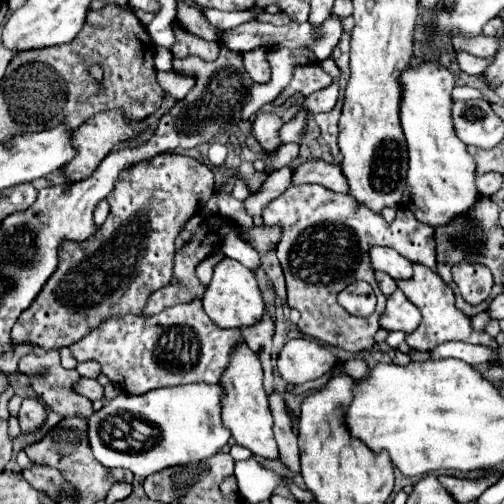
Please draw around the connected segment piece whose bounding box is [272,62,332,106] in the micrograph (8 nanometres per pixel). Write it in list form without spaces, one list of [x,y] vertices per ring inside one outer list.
[[[304,64],[294,68],[294,76],[290,80],[290,84],[278,94],[278,98],[272,102],[274,106],[282,106],[290,96],[294,94],[302,94],[302,96],[310,96],[316,90],[322,90],[326,86],[332,84],[332,78],[320,68],[320,64]]]

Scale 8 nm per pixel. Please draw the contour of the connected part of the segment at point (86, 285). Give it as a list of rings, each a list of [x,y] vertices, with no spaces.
[[[160,154],[148,162],[134,164],[120,172],[114,190],[108,194],[110,214],[100,226],[96,236],[80,244],[64,244],[60,250],[60,266],[44,286],[44,292],[34,300],[32,308],[20,316],[16,328],[12,328],[10,344],[32,344],[44,350],[60,350],[84,338],[92,328],[100,326],[102,320],[114,314],[142,314],[146,300],[152,292],[172,284],[174,266],[174,240],[180,234],[182,226],[204,208],[204,204],[214,194],[214,174],[200,160],[178,156],[178,154]]]

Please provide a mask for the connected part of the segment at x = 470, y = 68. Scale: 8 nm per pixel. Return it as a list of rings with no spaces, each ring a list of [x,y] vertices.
[[[458,52],[458,64],[460,64],[460,70],[466,72],[466,74],[472,74],[472,76],[478,76],[484,72],[484,66],[480,66],[480,58],[476,56],[470,56],[466,52]]]

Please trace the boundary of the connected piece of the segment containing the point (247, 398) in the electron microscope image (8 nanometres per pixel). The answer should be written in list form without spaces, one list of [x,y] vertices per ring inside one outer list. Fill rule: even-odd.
[[[240,344],[234,350],[230,358],[230,366],[224,372],[220,384],[226,388],[226,396],[222,402],[222,416],[224,416],[222,420],[224,426],[232,430],[236,444],[248,448],[254,456],[268,460],[278,458],[278,446],[272,434],[272,412],[268,406],[268,396],[262,386],[262,366],[258,356],[246,344]]]

